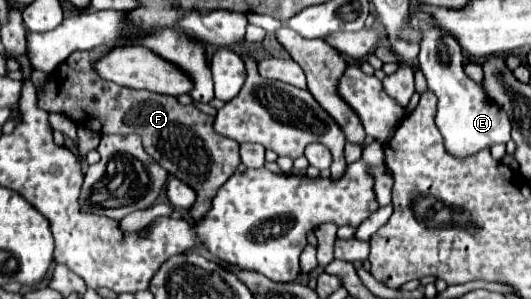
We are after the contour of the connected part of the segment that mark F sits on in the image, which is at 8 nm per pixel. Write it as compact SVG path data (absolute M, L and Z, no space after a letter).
M96 47L82 53L72 53L64 65L62 73L56 67L42 89L36 91L38 107L48 113L76 115L76 109L84 111L84 127L98 135L128 135L138 133L142 137L142 145L146 153L158 161L170 175L182 179L192 189L196 189L198 199L188 211L192 219L200 219L214 199L216 191L232 177L240 165L238 143L214 131L214 117L202 113L194 105L180 105L176 97L158 95L152 91L136 91L128 87L120 87L110 83L98 75L94 69L94 61L106 55L112 47Z

